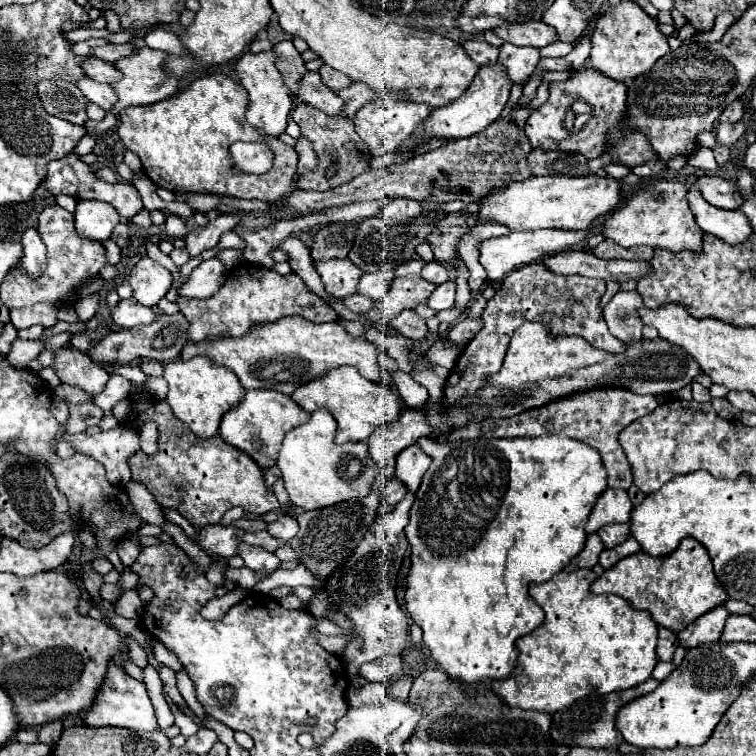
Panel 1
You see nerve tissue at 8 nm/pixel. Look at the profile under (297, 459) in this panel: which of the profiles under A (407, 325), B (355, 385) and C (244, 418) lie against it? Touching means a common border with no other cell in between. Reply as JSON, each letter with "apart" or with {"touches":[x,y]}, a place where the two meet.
{"A":"apart","B":{"touches":[335,427]},"C":{"touches":[286,434]}}

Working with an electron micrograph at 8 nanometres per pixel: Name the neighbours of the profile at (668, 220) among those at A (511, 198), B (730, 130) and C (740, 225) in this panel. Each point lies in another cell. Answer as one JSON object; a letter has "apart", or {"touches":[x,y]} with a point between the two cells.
{"A":{"touches":[616,208]},"B":"apart","C":{"touches":[691,211]}}

